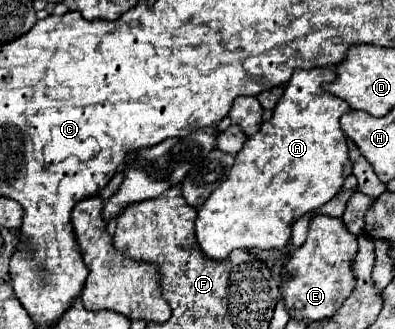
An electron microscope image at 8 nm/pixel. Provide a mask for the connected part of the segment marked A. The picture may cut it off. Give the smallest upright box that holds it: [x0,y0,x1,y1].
[195,68,351,262]

